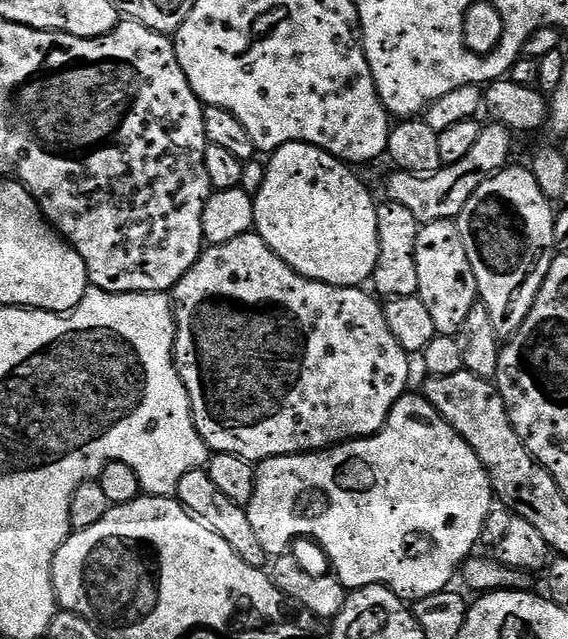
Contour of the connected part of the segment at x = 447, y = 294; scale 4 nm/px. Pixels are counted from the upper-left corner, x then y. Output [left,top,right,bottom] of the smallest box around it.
[416,221,479,337]

